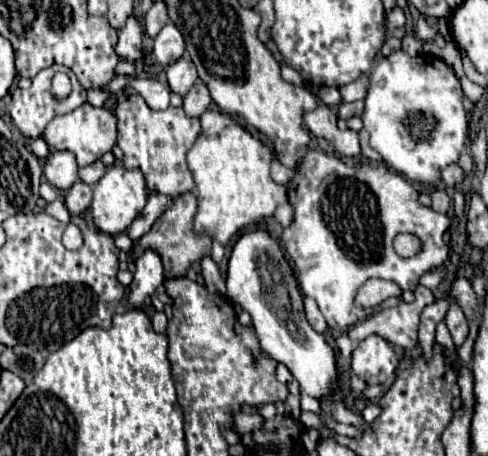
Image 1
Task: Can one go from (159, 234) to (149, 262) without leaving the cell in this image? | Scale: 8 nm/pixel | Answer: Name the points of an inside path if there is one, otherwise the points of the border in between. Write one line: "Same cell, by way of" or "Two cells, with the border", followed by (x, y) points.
Two cells, with the border (135, 259), (142, 256), (145, 250), (154, 250), (161, 256), (164, 277), (166, 279)

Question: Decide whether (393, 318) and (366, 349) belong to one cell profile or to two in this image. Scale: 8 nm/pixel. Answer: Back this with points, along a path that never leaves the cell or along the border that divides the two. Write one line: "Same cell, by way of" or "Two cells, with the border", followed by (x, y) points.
Two cells, with the border (355, 344), (369, 336), (377, 335), (390, 342), (392, 347), (396, 349)

